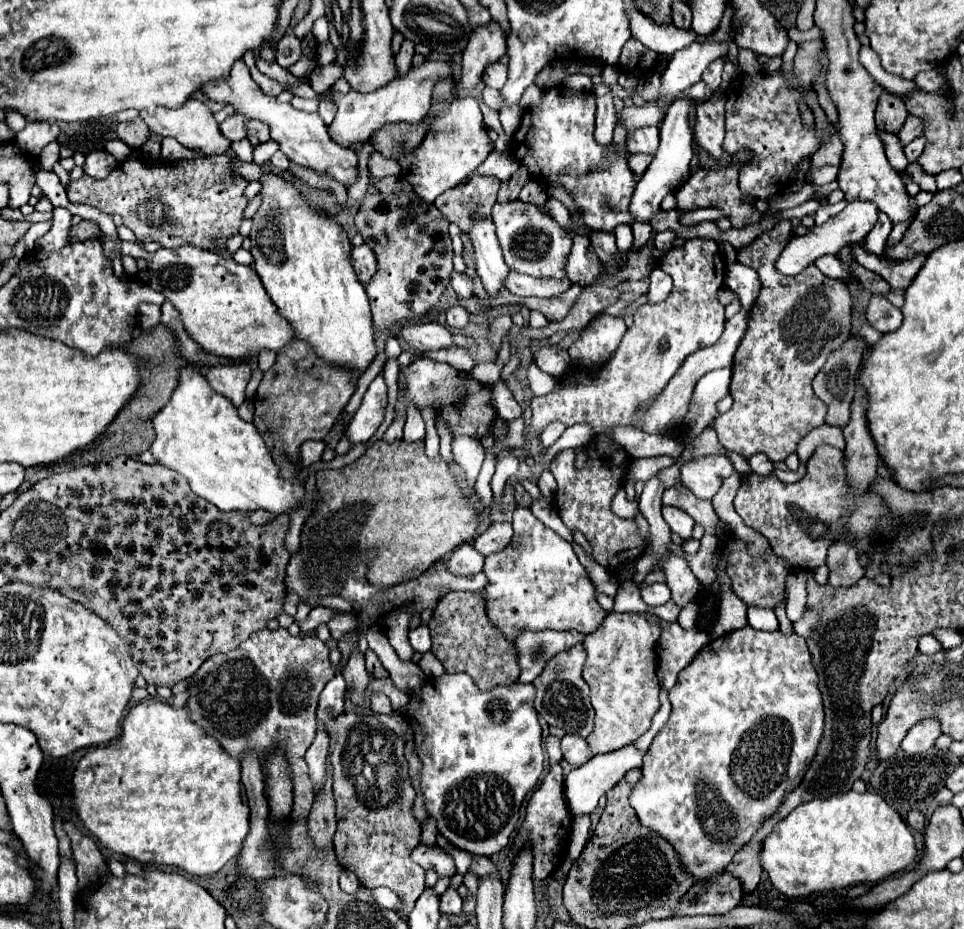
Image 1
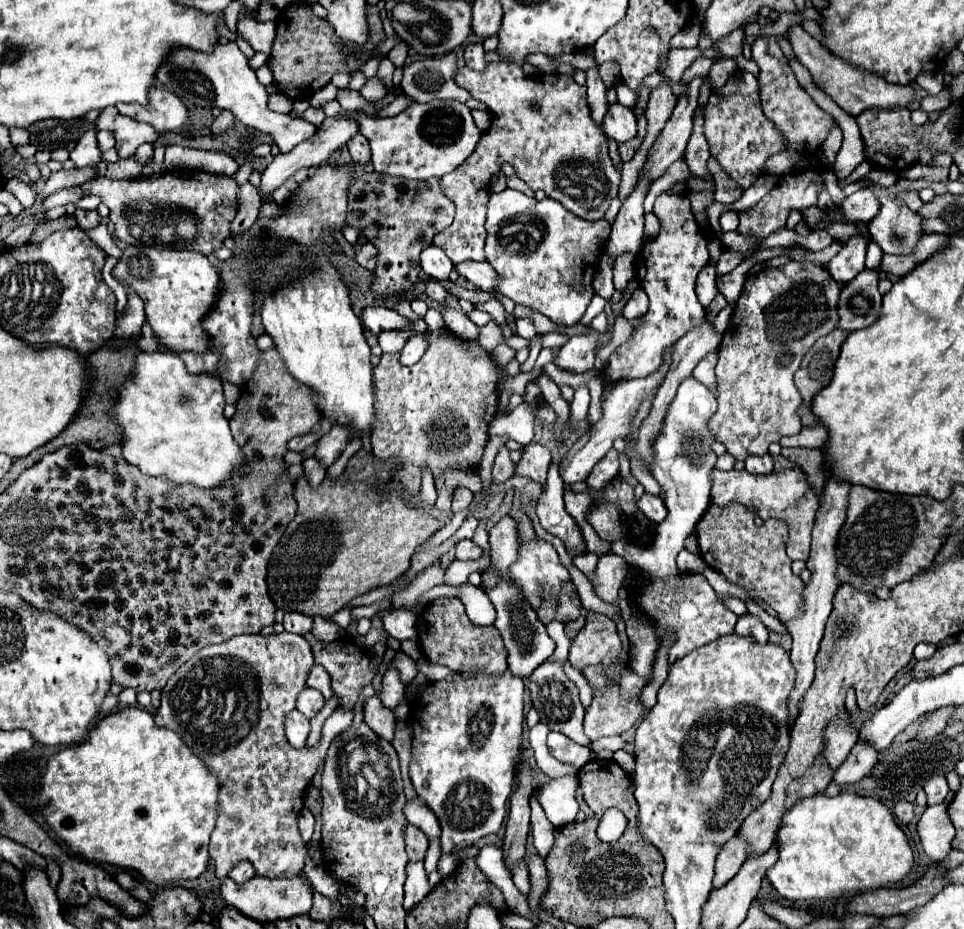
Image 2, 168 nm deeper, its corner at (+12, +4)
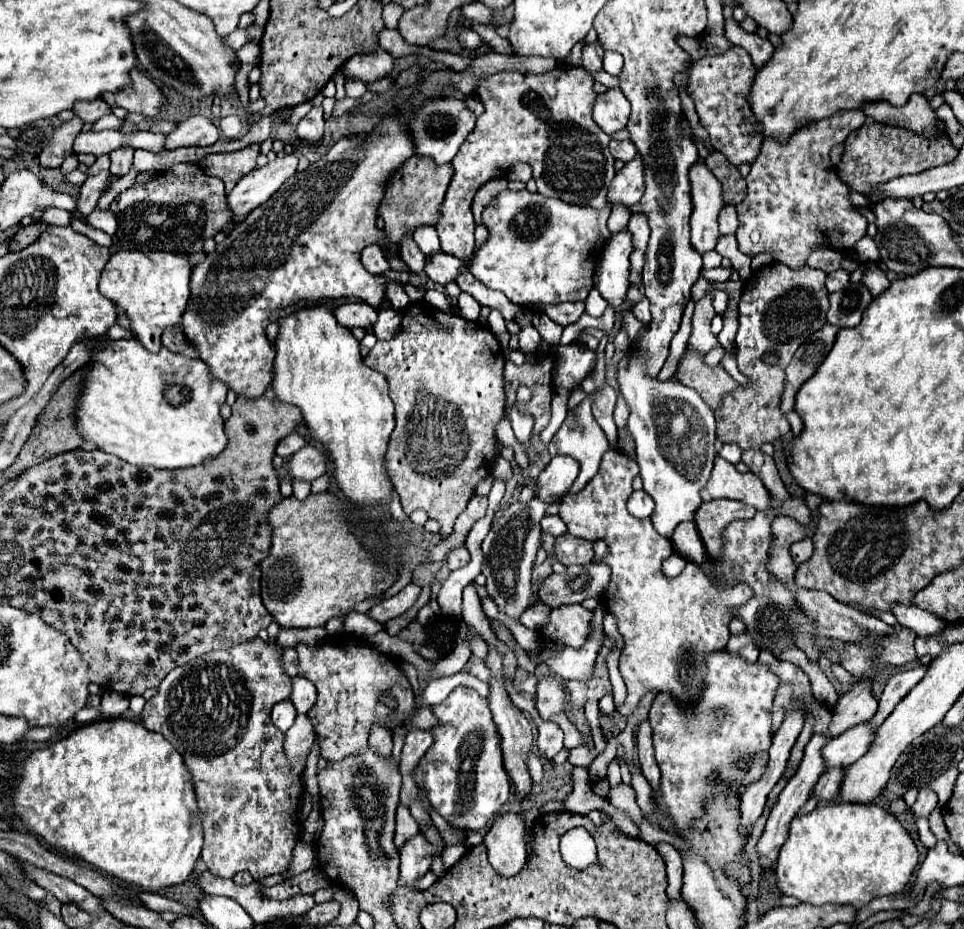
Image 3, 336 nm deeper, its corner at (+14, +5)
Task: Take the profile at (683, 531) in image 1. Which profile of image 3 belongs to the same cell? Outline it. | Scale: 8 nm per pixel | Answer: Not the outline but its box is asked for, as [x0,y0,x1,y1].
[628,491,654,517]

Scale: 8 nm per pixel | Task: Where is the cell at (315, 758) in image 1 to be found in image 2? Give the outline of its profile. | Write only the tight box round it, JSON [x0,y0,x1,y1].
[286,710,310,748]

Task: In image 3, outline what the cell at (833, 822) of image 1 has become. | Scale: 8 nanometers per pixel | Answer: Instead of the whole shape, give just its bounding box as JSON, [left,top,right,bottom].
[776,803,918,909]

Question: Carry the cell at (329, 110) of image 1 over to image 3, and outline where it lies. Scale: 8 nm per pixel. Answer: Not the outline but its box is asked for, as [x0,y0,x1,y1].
[296,105,324,145]

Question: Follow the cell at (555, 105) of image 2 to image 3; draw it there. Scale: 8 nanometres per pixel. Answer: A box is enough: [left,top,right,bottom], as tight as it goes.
[436,65,614,261]

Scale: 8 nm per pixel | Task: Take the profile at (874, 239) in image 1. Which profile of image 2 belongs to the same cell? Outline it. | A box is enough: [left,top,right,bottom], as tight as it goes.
[828,230,870,284]

